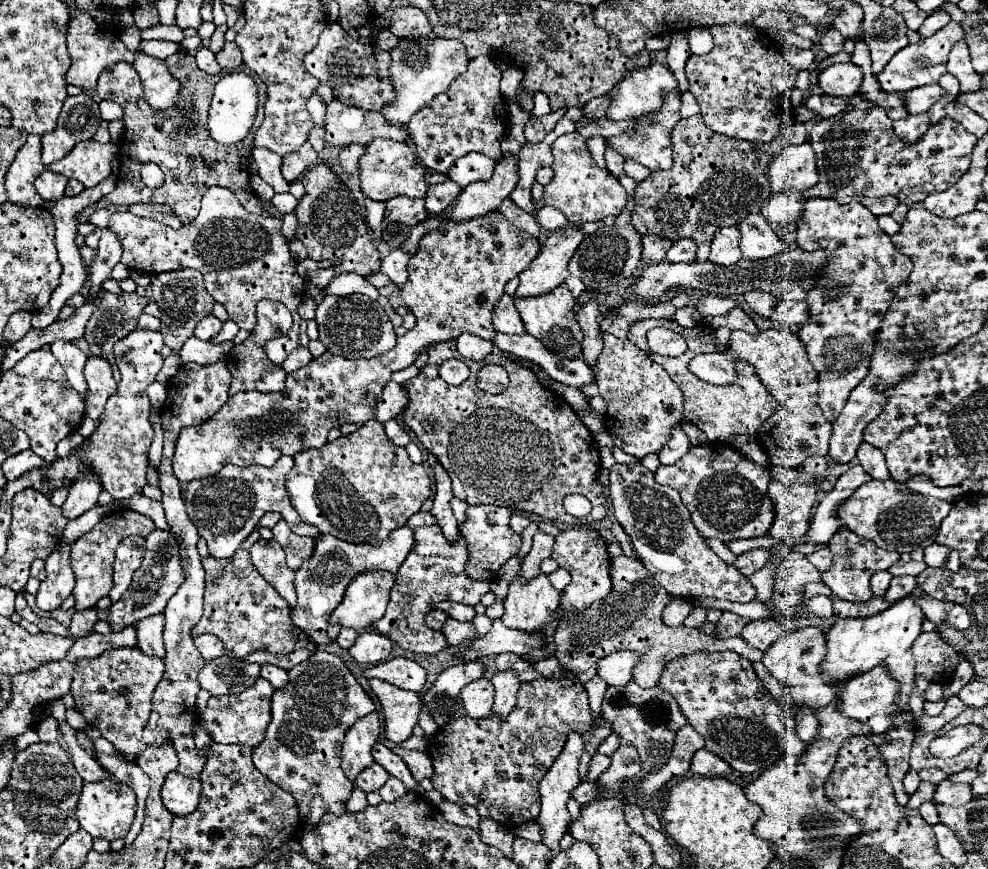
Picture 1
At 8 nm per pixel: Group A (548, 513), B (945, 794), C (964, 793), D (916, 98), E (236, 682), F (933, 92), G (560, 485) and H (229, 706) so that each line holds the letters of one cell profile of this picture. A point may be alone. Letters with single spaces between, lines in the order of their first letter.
A G
B C
D F
E
H

